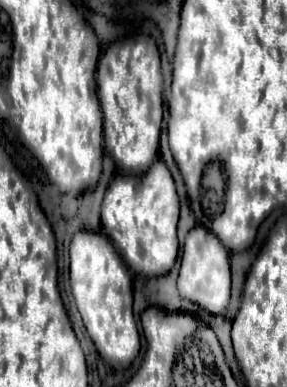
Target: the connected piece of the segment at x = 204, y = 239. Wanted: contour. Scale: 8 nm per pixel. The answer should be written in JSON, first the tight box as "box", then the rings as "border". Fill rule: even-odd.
{"box":[177,227,231,315],"border":[[[195,227],[189,231],[183,247],[181,269],[177,277],[177,291],[181,299],[189,299],[199,309],[211,315],[223,315],[229,305],[231,273],[229,273],[229,251],[219,243],[219,239],[205,227]]]}

